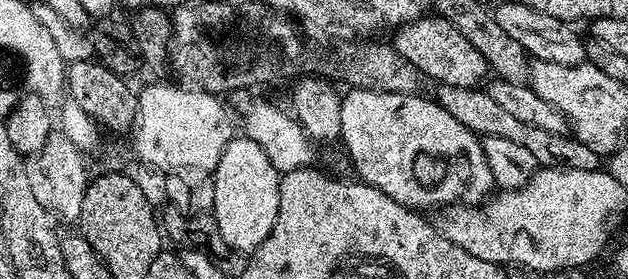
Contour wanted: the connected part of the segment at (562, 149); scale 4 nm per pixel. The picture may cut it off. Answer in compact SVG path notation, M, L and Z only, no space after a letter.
M438 85L435 93L436 101L447 112L451 112L451 116L455 116L455 120L459 120L459 124L463 124L470 132L480 136L482 139L491 136L503 136L503 140L511 140L514 144L520 144L522 148L531 151L531 156L535 156L535 160L545 168L560 168L562 170L600 170L603 166L602 155L596 154L591 148L587 148L587 144L583 144L568 133L560 134L559 132L547 132L547 128L539 128L535 124L527 124L523 120L519 120L516 116L511 116L511 112L507 112L507 108L503 108L503 104L499 104L499 100L495 100L490 96L488 89L485 88L459 88L458 86Z

